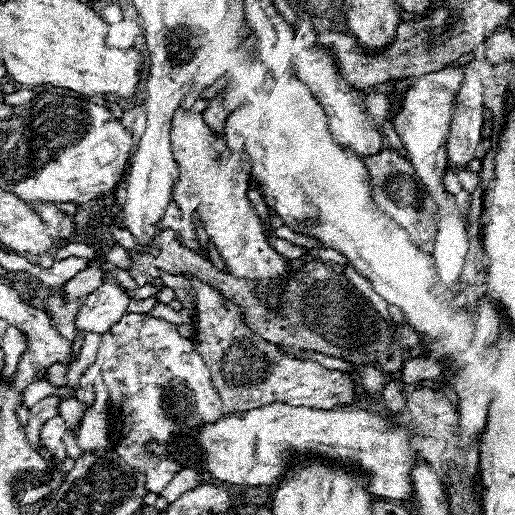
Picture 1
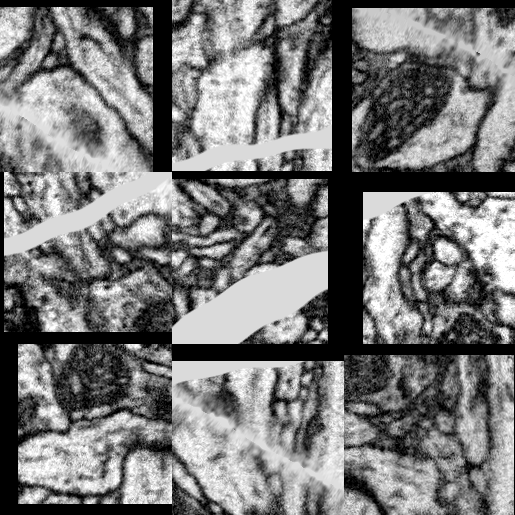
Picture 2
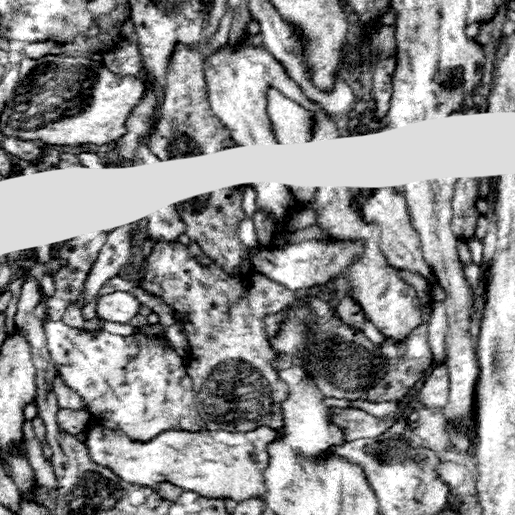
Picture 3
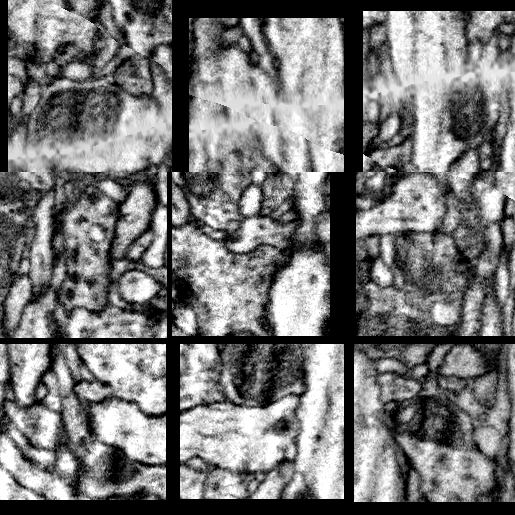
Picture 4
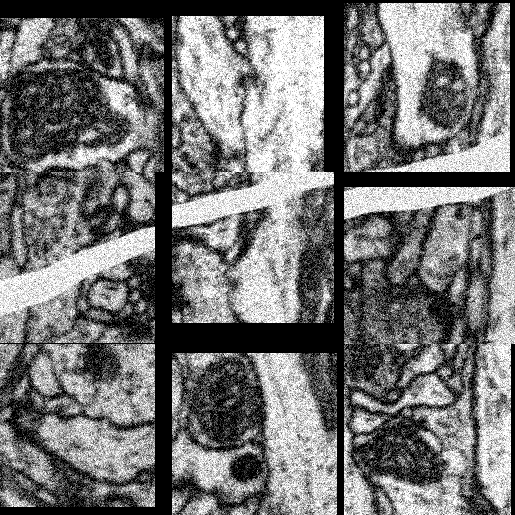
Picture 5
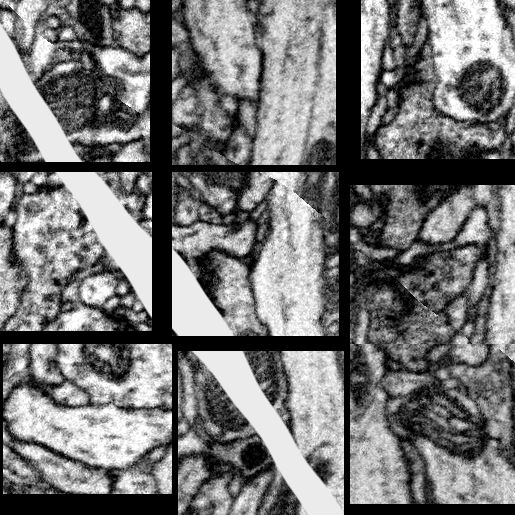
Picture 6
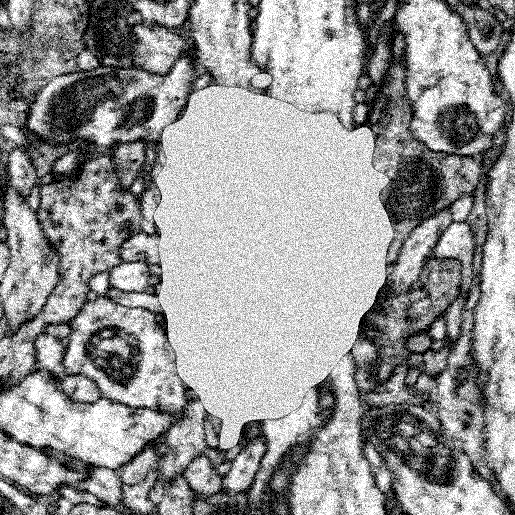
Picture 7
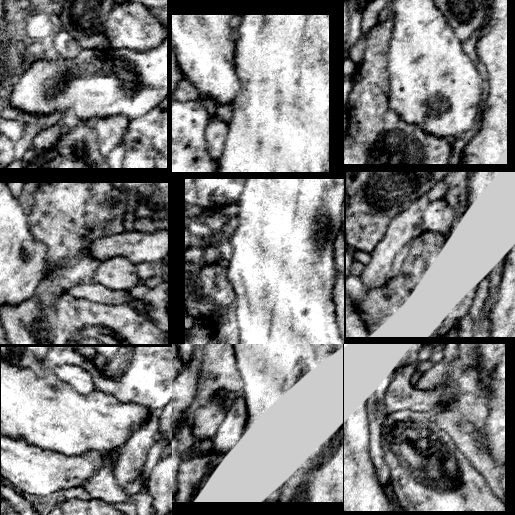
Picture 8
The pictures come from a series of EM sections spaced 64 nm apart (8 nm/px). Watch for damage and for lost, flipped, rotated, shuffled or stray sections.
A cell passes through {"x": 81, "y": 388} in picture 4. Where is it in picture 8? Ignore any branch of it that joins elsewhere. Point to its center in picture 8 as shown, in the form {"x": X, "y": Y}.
{"x": 81, "y": 380}

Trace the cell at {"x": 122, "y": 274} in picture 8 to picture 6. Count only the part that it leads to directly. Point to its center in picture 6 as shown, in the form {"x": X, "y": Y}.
{"x": 96, "y": 289}

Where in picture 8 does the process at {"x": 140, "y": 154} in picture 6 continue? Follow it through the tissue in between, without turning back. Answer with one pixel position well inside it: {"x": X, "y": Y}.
{"x": 110, "y": 131}

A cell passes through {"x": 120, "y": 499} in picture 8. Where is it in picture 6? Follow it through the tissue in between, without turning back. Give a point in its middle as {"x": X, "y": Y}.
{"x": 69, "y": 477}

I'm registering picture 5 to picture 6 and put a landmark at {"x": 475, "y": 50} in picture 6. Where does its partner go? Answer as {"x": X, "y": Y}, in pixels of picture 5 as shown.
{"x": 436, "y": 58}

